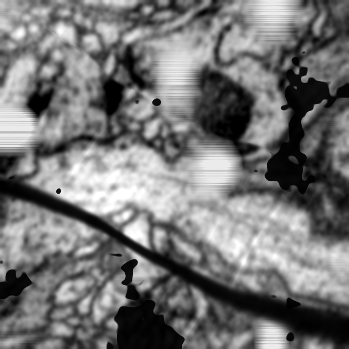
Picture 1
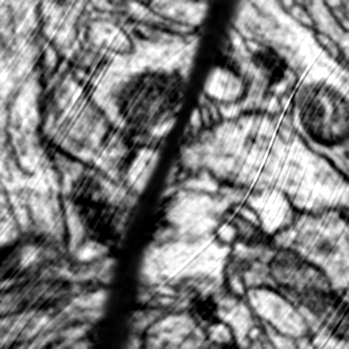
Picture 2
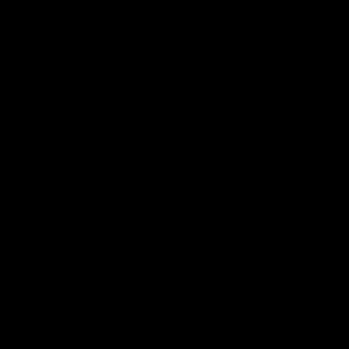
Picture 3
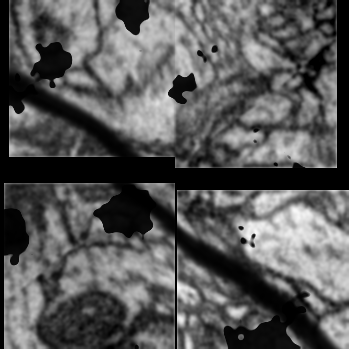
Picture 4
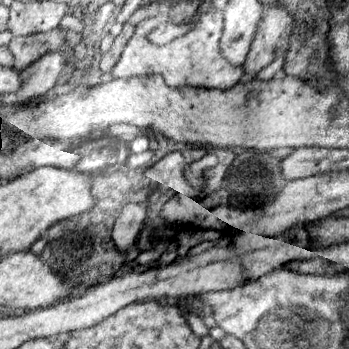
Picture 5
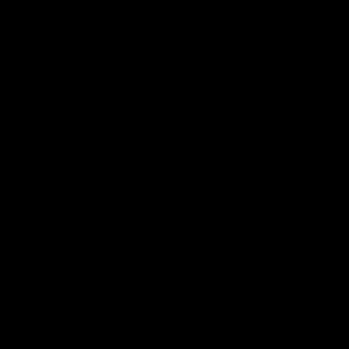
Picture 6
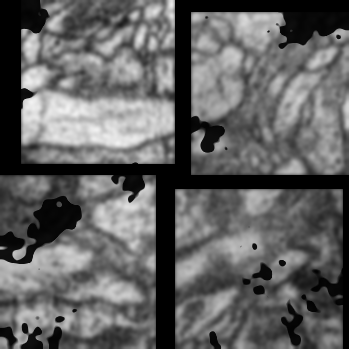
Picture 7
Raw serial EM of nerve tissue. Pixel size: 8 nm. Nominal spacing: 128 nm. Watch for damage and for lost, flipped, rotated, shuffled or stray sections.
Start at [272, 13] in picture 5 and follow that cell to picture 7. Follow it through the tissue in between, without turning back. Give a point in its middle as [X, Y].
[296, 97]

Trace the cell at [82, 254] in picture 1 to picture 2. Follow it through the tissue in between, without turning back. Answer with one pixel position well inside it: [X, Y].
[239, 210]

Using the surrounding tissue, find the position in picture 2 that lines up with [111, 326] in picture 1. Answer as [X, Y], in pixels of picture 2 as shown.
[232, 337]

